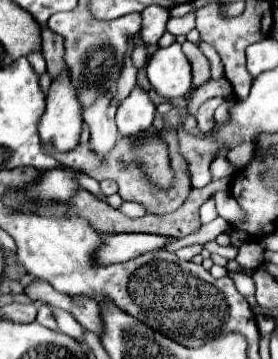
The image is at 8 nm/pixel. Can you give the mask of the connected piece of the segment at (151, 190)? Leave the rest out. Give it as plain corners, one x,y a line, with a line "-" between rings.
176,129
158,131
158,133
156,133
156,139
160,139
160,141
166,143
166,147
168,147
168,157
170,157
170,165
172,165
172,171
174,171
174,181
172,181
172,187
168,187
168,189
156,187
156,185
148,179
148,175
144,173
144,169
142,169
142,165
140,165
140,161
138,161
138,155
136,155
138,145
140,145
136,137
128,137
128,139
120,137
120,139
116,141
116,147
114,147
114,149
110,151
110,155
106,157
108,161
100,161
96,155
92,155
92,151
90,151
86,145
78,145
74,151
70,151
70,153
66,153
66,155
54,155
54,157
56,157
62,165
74,167
74,169
78,169
78,171
84,171
86,175
90,175
90,177
94,177
94,179
98,179
98,181
102,181
102,179
114,179
114,181
118,183
118,187
120,187
118,193
120,193
120,197
122,197
124,201
142,203
142,205
148,209
148,213
164,215
164,213
176,211
176,209
184,203
184,199
188,197
188,193
190,193
192,187
190,187
190,177
188,177
188,163
184,161
182,153
180,153
178,131
176,131

